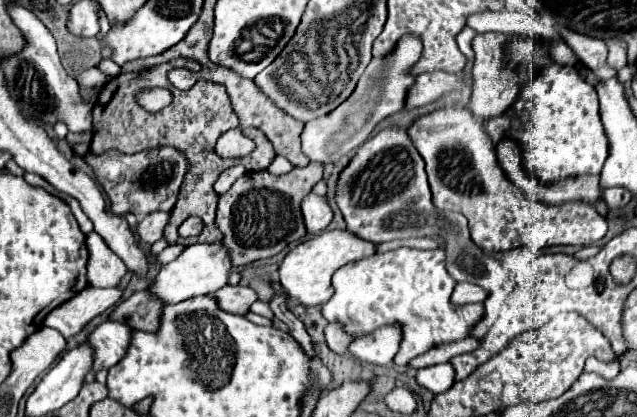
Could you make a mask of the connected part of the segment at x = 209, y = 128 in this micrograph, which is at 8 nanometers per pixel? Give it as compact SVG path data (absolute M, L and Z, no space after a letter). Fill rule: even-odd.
M176 58L170 60L166 64L154 66L148 74L134 76L134 74L122 74L116 82L118 88L112 96L112 100L106 104L106 108L100 112L100 116L96 118L96 124L92 128L92 144L90 144L90 152L94 150L94 154L106 152L106 150L120 150L124 154L136 154L142 150L150 150L150 148L158 148L158 146L174 146L178 150L182 150L182 154L186 156L186 160L190 162L190 170L186 172L186 178L180 186L180 194L178 194L178 202L174 206L174 210L170 212L170 222L166 224L164 230L164 240L168 244L180 244L184 242L178 236L178 226L188 218L188 216L200 216L206 224L206 228L202 230L200 236L194 238L196 242L220 242L222 234L220 230L214 228L214 216L216 216L216 204L218 204L218 196L212 190L212 184L216 182L216 178L220 176L220 172L224 168L234 166L238 160L222 160L216 152L214 152L214 144L218 140L220 134L224 134L230 128L238 128L238 116L234 114L232 106L230 106L230 98L224 90L224 86L220 84L212 84L206 80L198 80L190 90L178 90L168 78L166 74L174 68L188 68L192 72L200 70L200 64L194 60L186 60L186 58ZM142 88L166 88L174 94L174 102L170 106L166 106L160 112L148 112L146 108L142 108L136 102L136 94Z

